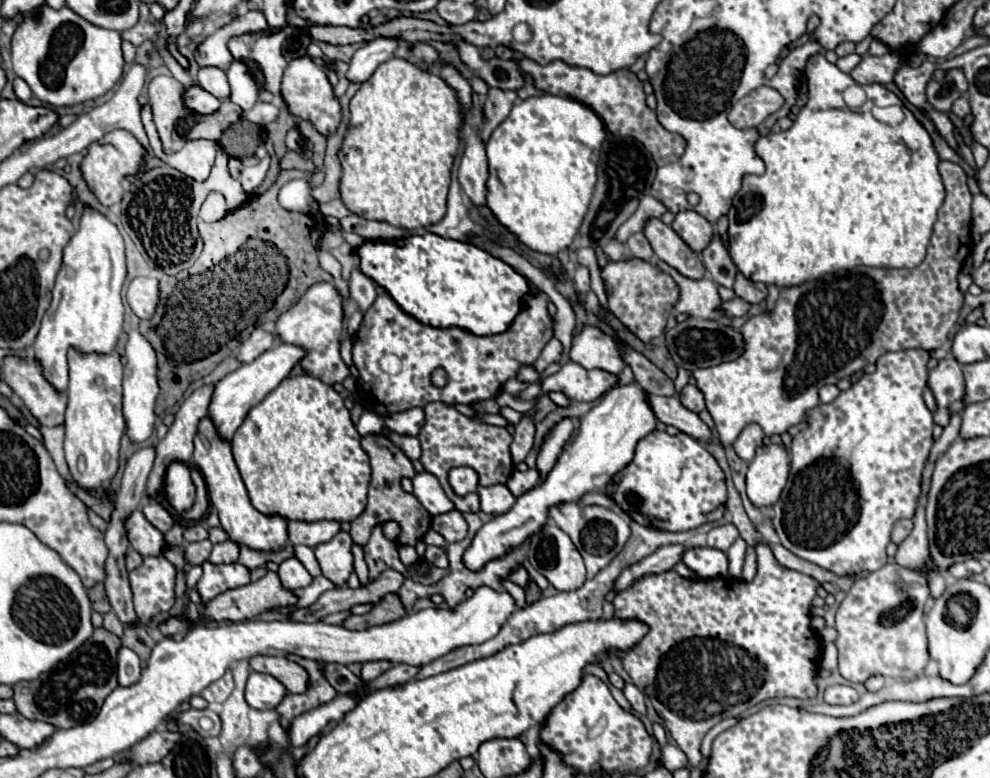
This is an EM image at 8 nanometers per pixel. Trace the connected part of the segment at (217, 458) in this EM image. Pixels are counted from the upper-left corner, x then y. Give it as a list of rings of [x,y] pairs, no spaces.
[[[203,417],[197,425],[197,435],[193,439],[195,443],[195,453],[193,453],[193,465],[201,471],[205,483],[207,483],[207,493],[211,499],[211,505],[217,509],[221,527],[229,535],[231,541],[237,545],[245,545],[253,551],[281,551],[287,545],[289,533],[287,533],[287,521],[281,517],[267,517],[259,513],[247,495],[247,489],[243,485],[243,479],[239,475],[239,469],[233,461],[231,455],[231,445],[223,441],[215,429],[209,417]]]

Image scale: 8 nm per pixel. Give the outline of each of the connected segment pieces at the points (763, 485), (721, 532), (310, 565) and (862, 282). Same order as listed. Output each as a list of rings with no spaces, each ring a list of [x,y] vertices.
[[[763,445],[747,469],[747,497],[763,509],[779,501],[783,485],[789,477],[789,455],[779,445]]]
[[[731,523],[721,525],[721,527],[715,527],[715,529],[709,531],[707,547],[719,549],[719,551],[727,551],[737,537],[739,537],[739,531],[735,529],[735,525],[731,525]]]
[[[296,545],[294,546],[294,551],[296,558],[301,561],[312,577],[317,577],[322,574],[313,549],[304,545]]]
[[[941,161],[939,163],[939,175],[943,179],[943,185],[945,185],[945,203],[939,211],[939,219],[933,227],[933,237],[931,237],[931,243],[927,247],[927,257],[923,259],[923,263],[915,269],[873,269],[873,267],[855,267],[851,271],[843,271],[843,273],[833,273],[833,275],[827,275],[819,281],[807,281],[795,289],[783,289],[777,303],[775,303],[775,309],[773,313],[765,313],[765,315],[757,315],[757,317],[751,317],[741,333],[743,337],[747,337],[747,353],[743,353],[743,357],[739,357],[739,361],[735,363],[727,363],[727,365],[715,365],[711,369],[697,369],[693,373],[695,381],[697,381],[697,389],[703,393],[705,397],[705,407],[707,411],[711,413],[713,421],[715,421],[715,429],[719,433],[719,441],[723,447],[729,447],[737,437],[739,433],[743,431],[745,425],[749,423],[757,423],[761,425],[761,429],[765,431],[765,435],[781,435],[785,433],[789,427],[801,423],[807,419],[807,411],[811,411],[813,407],[819,405],[819,397],[817,397],[817,391],[819,387],[827,385],[827,383],[837,383],[839,379],[845,379],[845,377],[851,377],[855,371],[861,371],[865,365],[869,363],[875,363],[883,353],[887,351],[901,351],[901,349],[925,349],[925,351],[933,351],[933,349],[939,349],[943,347],[947,341],[949,341],[949,335],[955,331],[957,327],[957,317],[961,313],[961,307],[963,307],[963,293],[959,291],[959,283],[957,283],[957,275],[961,273],[963,265],[965,265],[965,259],[971,255],[973,251],[973,241],[971,241],[971,191],[967,187],[967,175],[965,171],[955,165],[955,163],[949,163],[949,161]]]

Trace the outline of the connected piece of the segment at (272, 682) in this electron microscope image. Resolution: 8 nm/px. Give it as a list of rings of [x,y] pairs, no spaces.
[[[251,671],[245,687],[245,701],[253,709],[275,709],[285,697],[287,689],[271,675]]]

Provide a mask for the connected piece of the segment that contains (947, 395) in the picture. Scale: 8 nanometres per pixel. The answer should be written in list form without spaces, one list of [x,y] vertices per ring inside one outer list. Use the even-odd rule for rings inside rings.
[[[945,357],[939,361],[935,369],[929,371],[927,387],[931,389],[937,409],[933,411],[933,419],[937,425],[947,427],[951,419],[951,403],[963,399],[965,381],[961,373],[961,365],[953,357]]]

